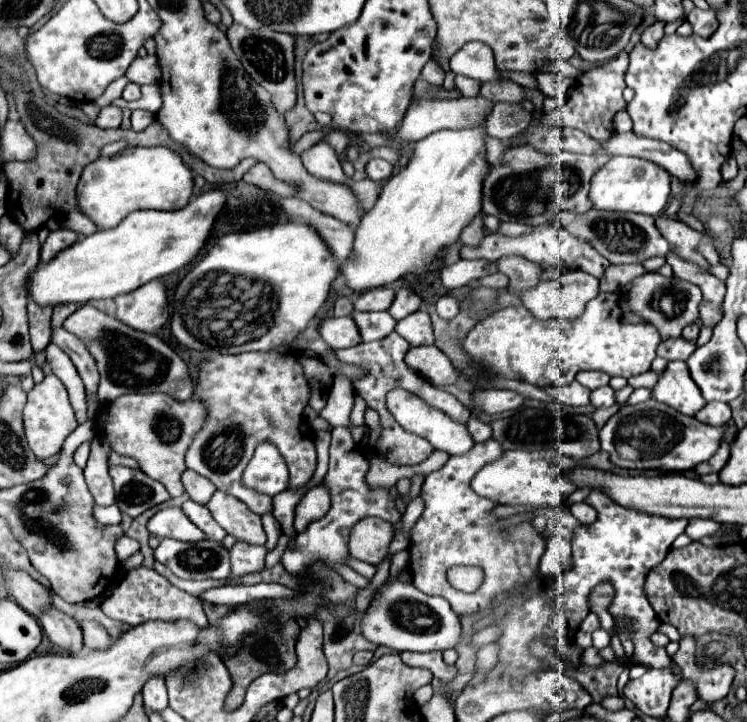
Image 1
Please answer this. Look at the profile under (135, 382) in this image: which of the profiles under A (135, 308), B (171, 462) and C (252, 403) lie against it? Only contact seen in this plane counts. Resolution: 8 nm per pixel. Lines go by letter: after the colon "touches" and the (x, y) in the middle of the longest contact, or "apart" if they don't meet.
A: touches (132, 327)
B: touches (150, 392)
C: touches (195, 389)

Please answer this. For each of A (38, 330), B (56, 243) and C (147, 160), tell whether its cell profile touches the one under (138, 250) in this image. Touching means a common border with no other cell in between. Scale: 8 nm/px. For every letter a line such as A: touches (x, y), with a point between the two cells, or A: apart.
A: touches (39, 303)
B: touches (60, 251)
C: touches (148, 209)

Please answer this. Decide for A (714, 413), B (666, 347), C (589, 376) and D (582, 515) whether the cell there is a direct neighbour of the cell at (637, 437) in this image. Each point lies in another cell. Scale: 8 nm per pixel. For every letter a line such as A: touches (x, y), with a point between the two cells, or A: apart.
A: touches (709, 423)
B: apart
C: apart
D: apart

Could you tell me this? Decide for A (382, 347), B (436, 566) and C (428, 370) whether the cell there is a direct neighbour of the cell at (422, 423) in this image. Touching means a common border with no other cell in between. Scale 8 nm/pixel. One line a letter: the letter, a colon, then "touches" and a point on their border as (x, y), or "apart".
A: touches (423, 400)
B: touches (464, 452)
C: apart

